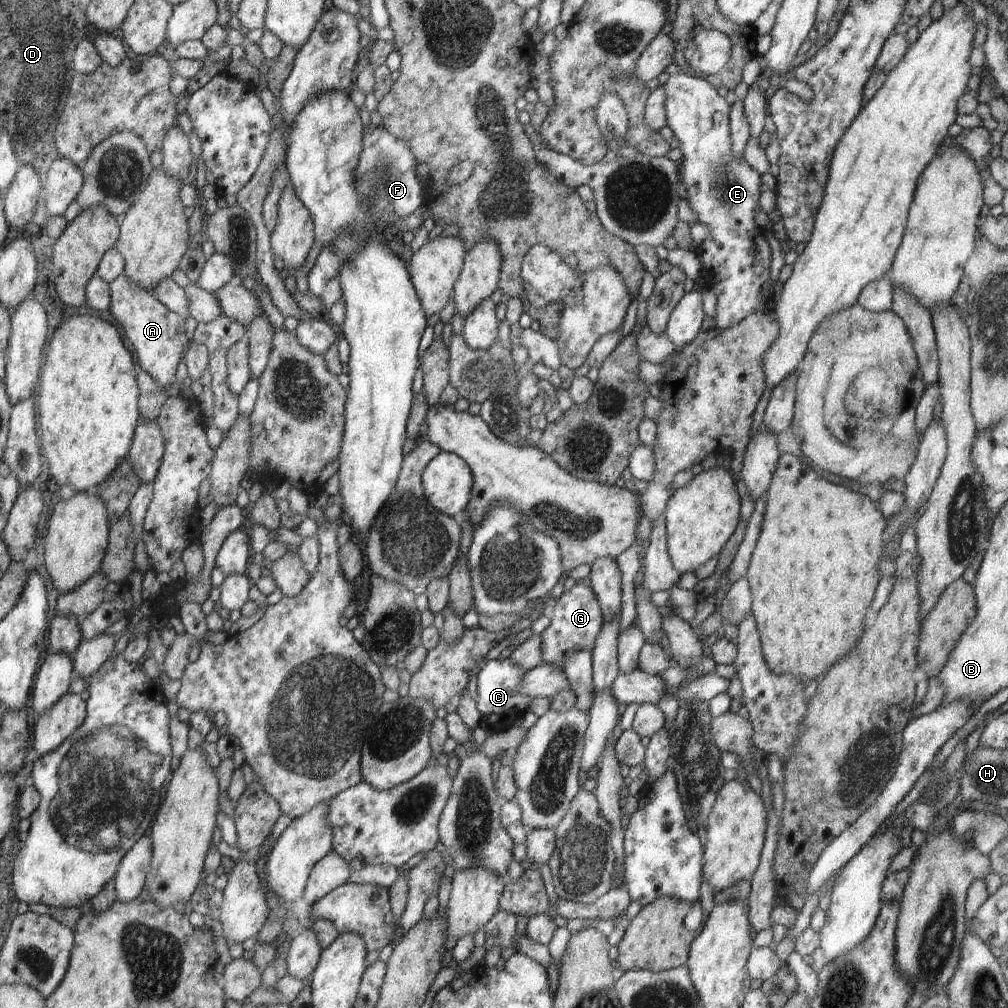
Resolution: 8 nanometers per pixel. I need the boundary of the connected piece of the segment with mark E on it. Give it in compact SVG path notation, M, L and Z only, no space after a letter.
M681 71L678 75L670 76L663 87L666 89L667 126L674 133L682 151L678 167L681 182L688 193L687 202L698 214L697 223L705 224L709 230L709 235L697 246L698 256L703 266L699 276L706 281L706 287L712 288L712 292L716 294L717 305L713 315L716 327L730 328L745 319L751 312L768 310L765 306L766 300L762 303L764 295L761 290L770 282L771 250L764 229L754 221L756 209L760 209L759 198L764 187L760 179L761 174L733 153L729 125L731 106L724 97L718 95L717 89L707 80Z

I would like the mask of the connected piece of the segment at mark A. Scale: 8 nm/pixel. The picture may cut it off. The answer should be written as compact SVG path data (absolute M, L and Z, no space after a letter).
M124 274L109 282L109 289L109 311L134 346L139 362L137 368L144 369L160 386L176 383L176 366L180 364L190 342L186 337L185 320L162 304L150 290L132 282Z

